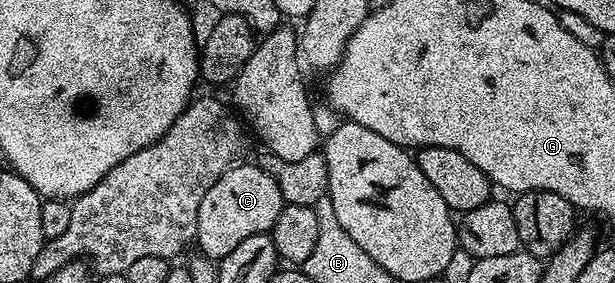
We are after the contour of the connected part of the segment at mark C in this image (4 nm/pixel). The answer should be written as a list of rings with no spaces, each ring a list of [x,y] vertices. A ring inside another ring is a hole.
[[[236,163],[224,171],[221,179],[217,179],[217,183],[213,183],[213,187],[209,187],[205,199],[201,199],[201,211],[197,211],[197,235],[194,244],[199,245],[198,252],[202,256],[209,257],[218,263],[225,255],[229,255],[229,251],[233,251],[241,243],[245,243],[245,239],[258,233],[270,233],[273,223],[277,223],[277,215],[281,215],[284,204],[277,183],[273,183],[271,176],[260,169],[258,164]]]

